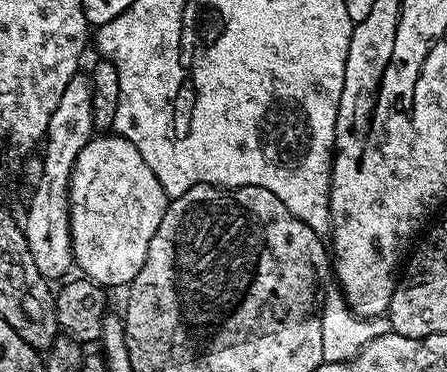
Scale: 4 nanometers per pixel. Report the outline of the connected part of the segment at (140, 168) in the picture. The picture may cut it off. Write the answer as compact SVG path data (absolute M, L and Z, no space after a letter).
M117 133L91 137L88 145L80 149L70 174L70 248L74 250L77 270L103 288L125 288L140 273L144 257L148 257L148 245L156 237L156 229L160 229L167 206L168 197L160 181L156 181L156 173L148 169L148 161L140 157L140 149L132 141Z

